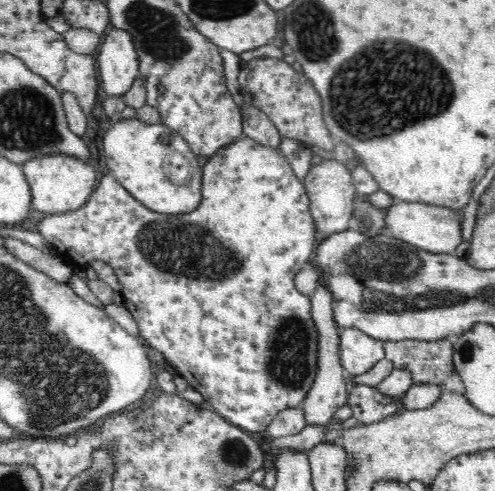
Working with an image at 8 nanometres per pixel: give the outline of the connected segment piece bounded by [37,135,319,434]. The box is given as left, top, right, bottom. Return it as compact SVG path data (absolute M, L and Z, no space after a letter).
M245 135L238 138L238 142L230 142L228 146L220 147L208 157L210 160L204 166L204 186L201 186L202 202L191 213L158 214L138 202L113 175L106 174L97 182L97 186L94 186L94 192L83 206L63 211L62 214L47 215L37 224L37 232L49 242L57 256L68 266L85 270L92 260L101 260L109 264L122 285L119 295L122 304L138 324L139 338L146 341L149 347L160 351L176 373L183 376L190 387L202 394L205 406L244 431L262 434L278 412L286 408L302 407L303 400L312 389L318 373L319 333L311 314L310 298L300 293L294 285L296 274L310 260L310 254L316 248L317 229L309 207L307 190L303 182L294 175L290 163L280 150L264 147Z

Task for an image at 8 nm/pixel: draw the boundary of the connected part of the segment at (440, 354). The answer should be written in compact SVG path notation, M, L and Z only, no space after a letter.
M403 339L399 342L384 341L384 359L395 369L406 370L413 383L441 385L454 372L452 344L447 339L426 342L420 339Z

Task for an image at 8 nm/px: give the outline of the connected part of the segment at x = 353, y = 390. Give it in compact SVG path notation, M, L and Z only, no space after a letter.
M351 385L346 398L353 417L360 423L382 422L384 418L398 416L406 408L402 403L398 405L399 397L390 397L377 390L376 387L366 385Z

